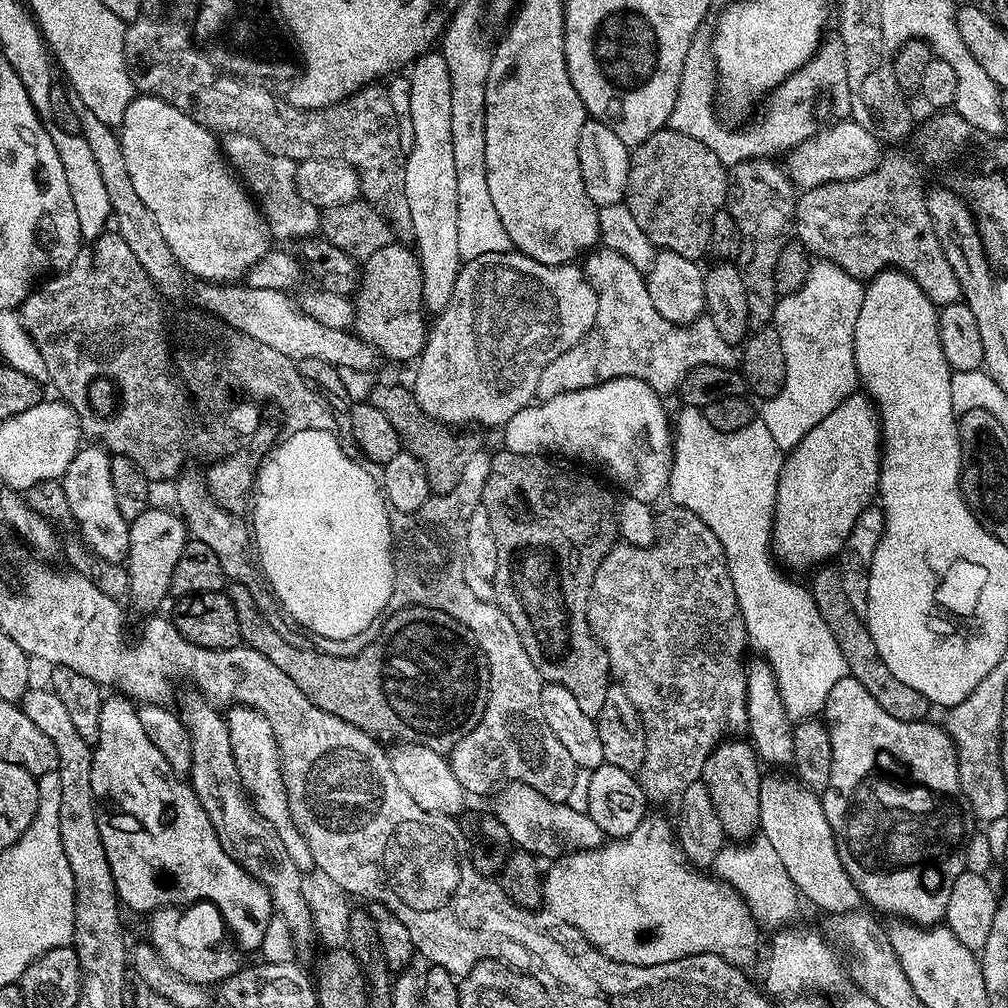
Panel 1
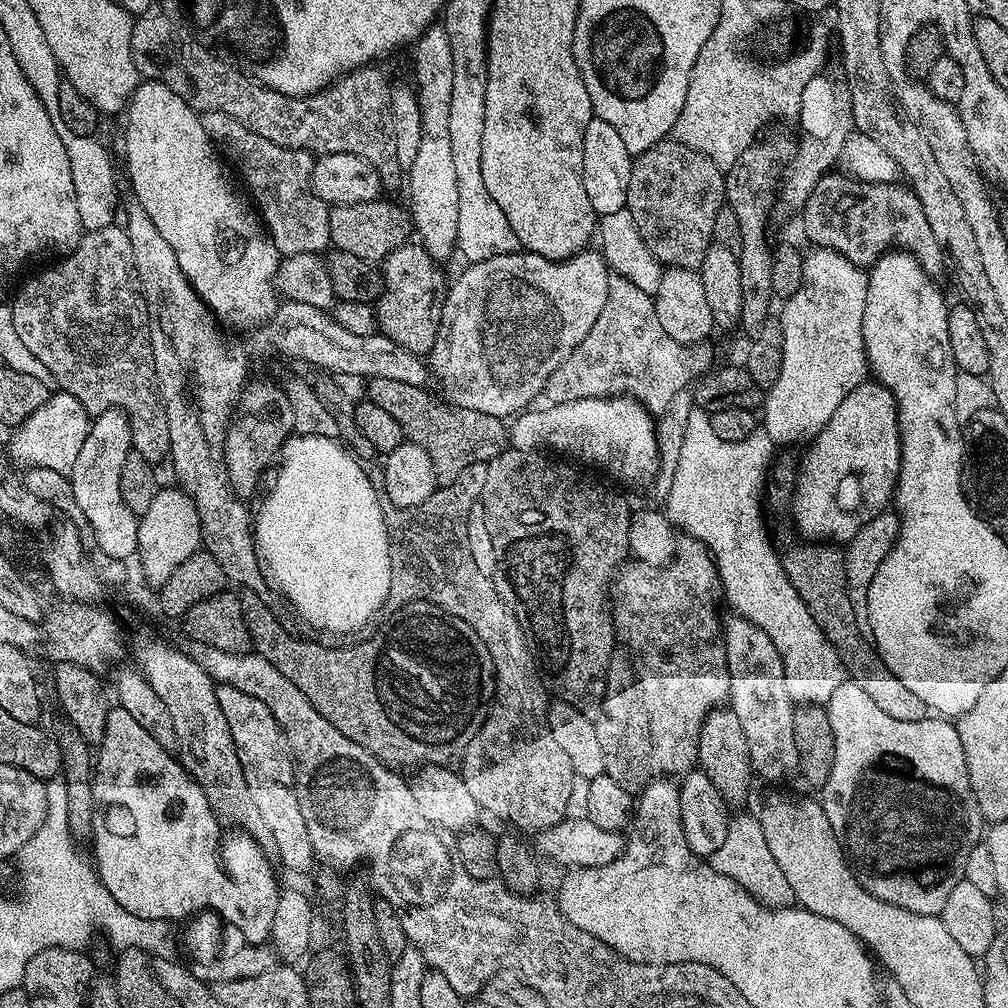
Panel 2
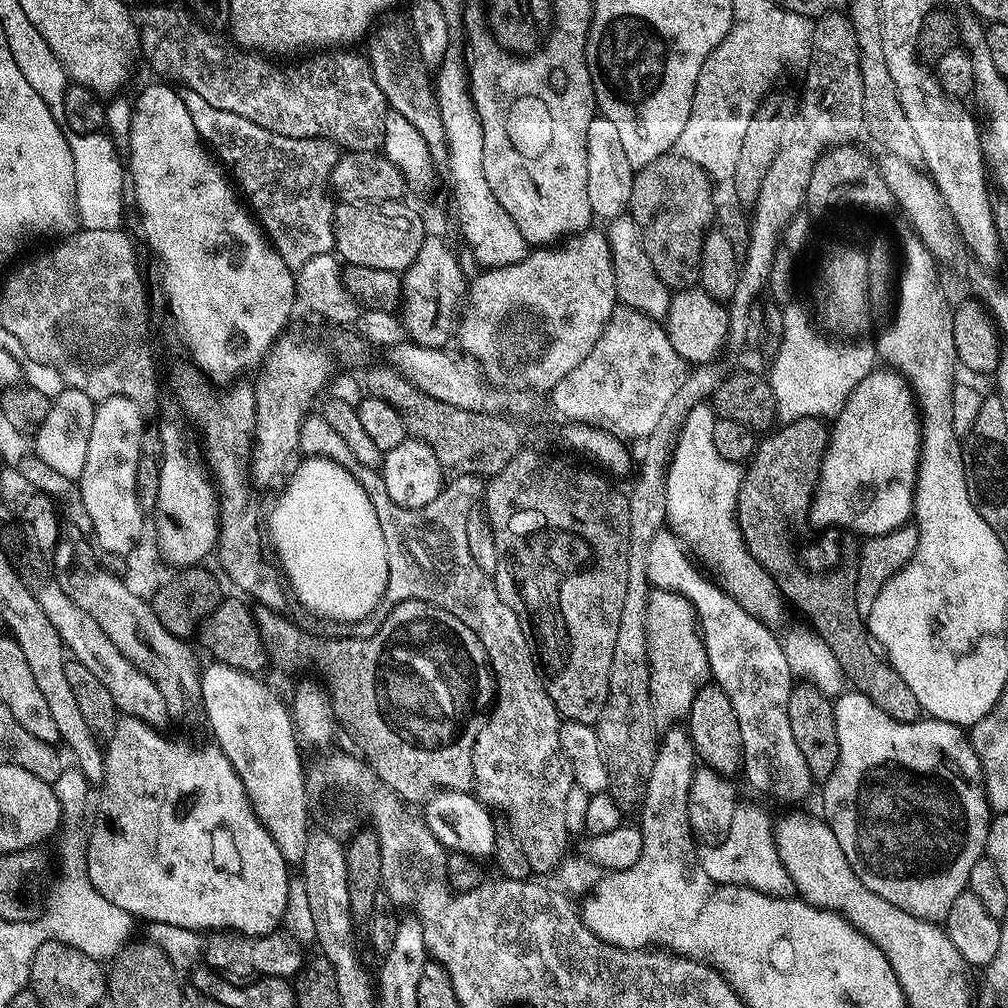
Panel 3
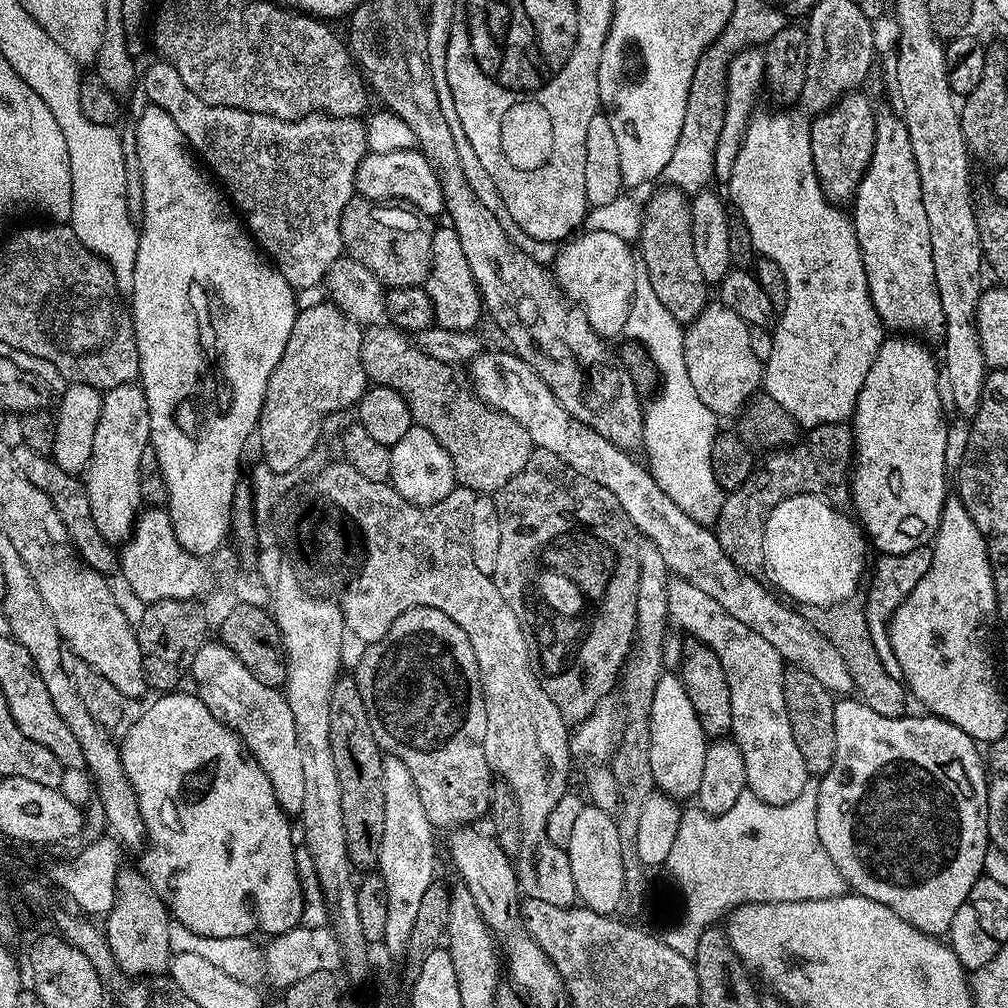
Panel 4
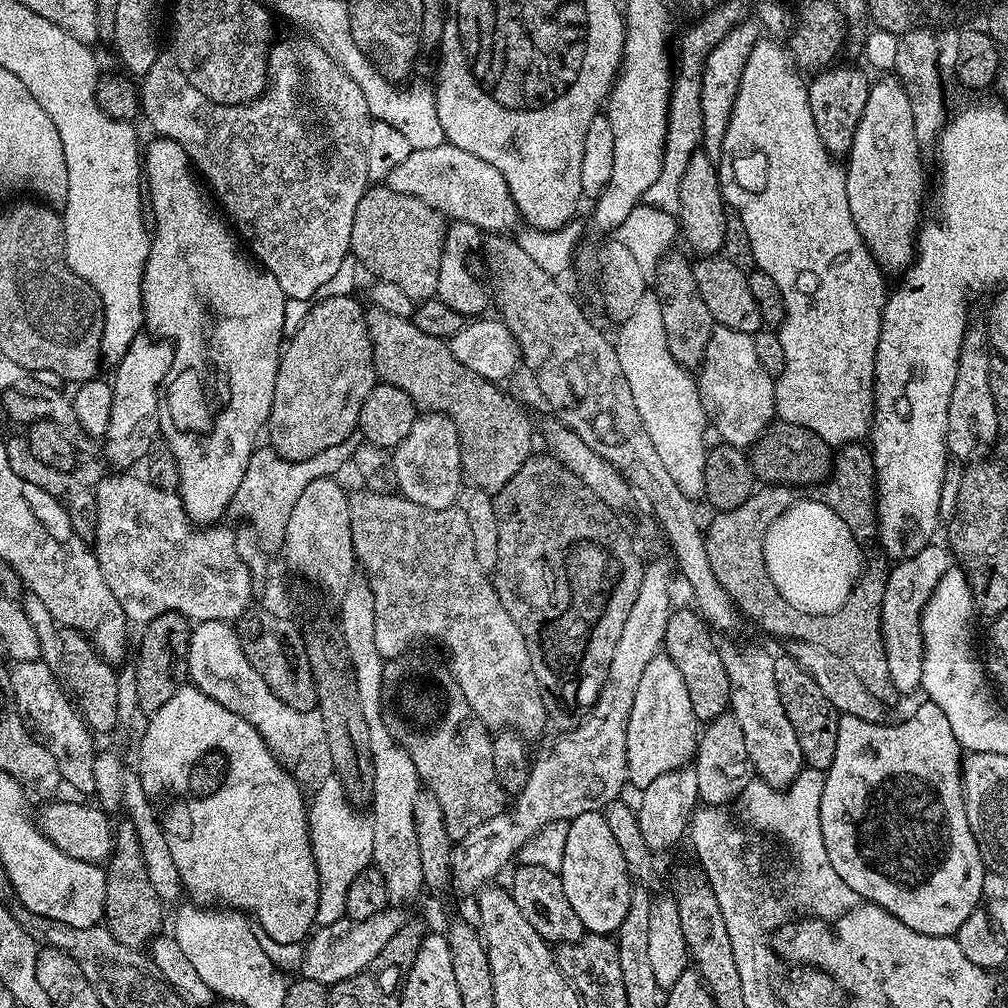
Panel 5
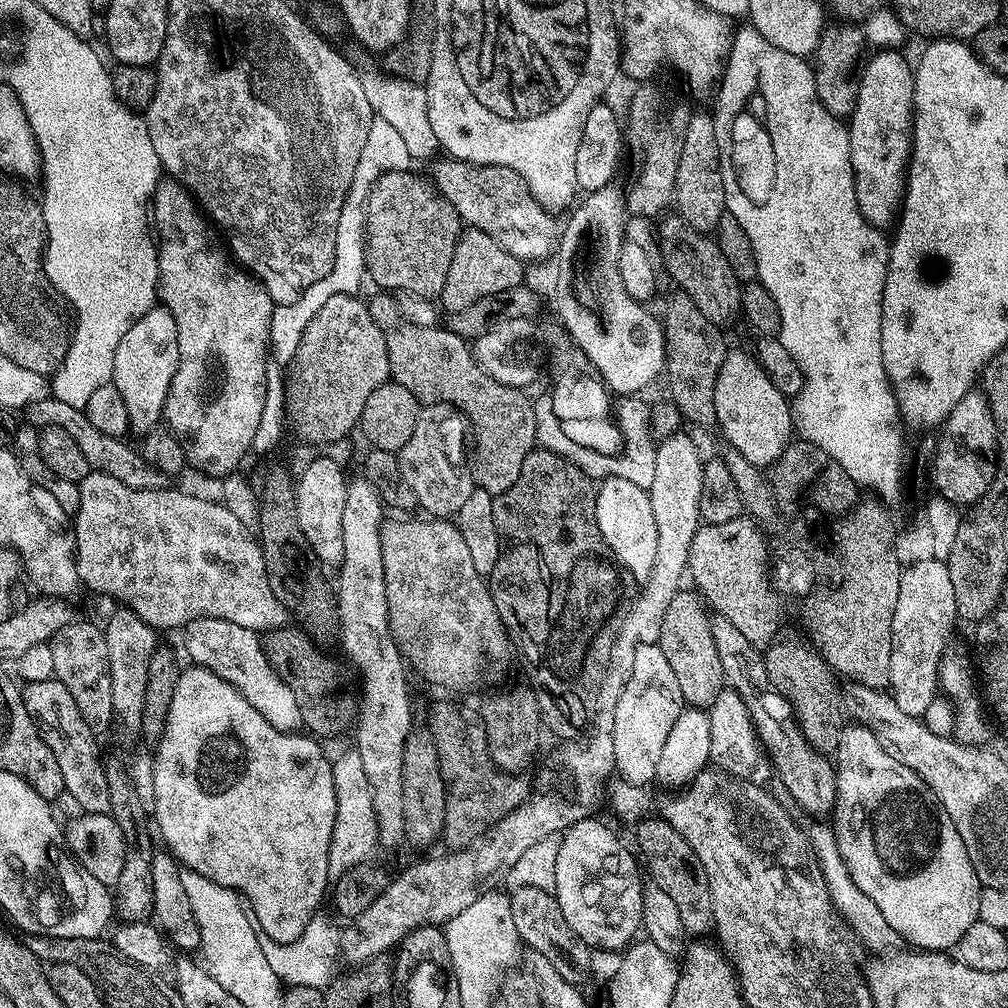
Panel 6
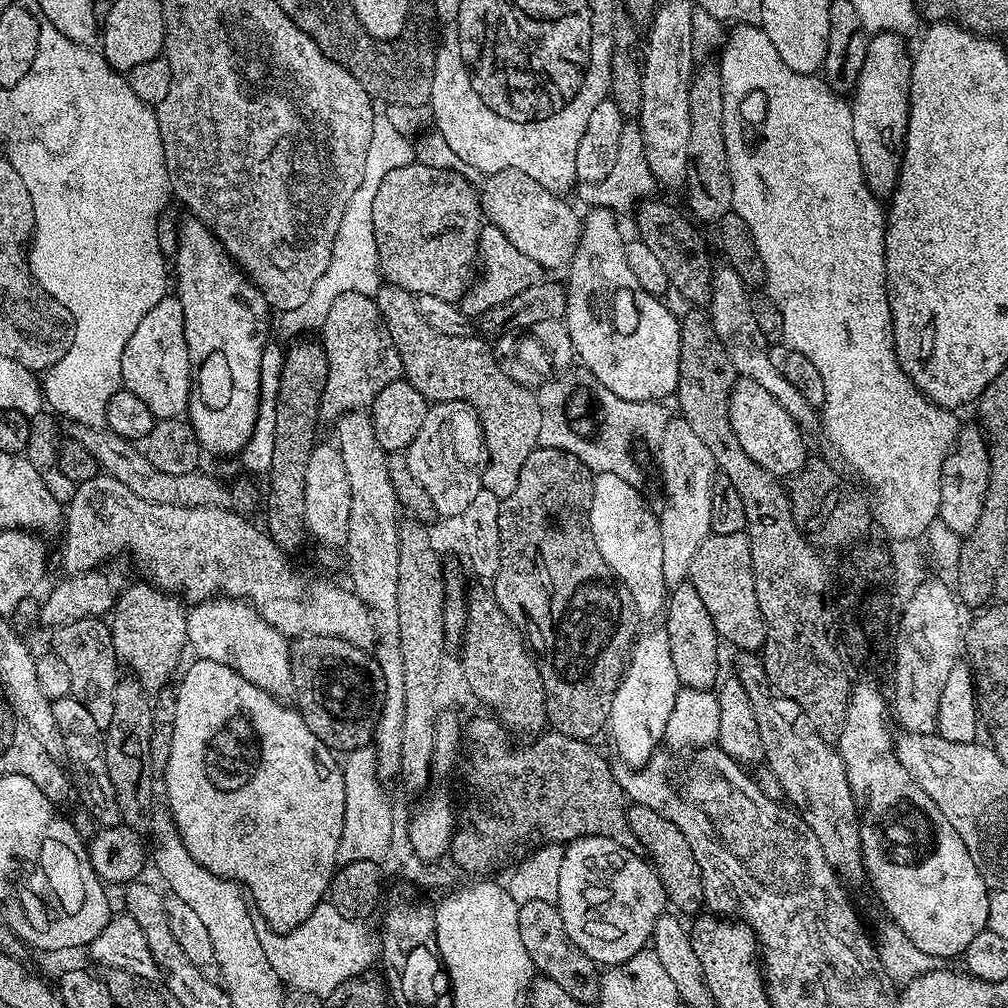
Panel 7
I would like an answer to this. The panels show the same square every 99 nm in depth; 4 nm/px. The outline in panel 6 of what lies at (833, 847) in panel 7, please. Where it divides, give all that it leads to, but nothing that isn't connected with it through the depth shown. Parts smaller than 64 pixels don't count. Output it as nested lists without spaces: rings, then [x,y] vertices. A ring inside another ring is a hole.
[[[713,615],[711,622],[710,634],[714,634],[714,646],[718,649],[718,659],[722,662],[727,687],[732,688],[746,702],[746,710],[750,710],[750,718],[756,725],[756,735],[760,737],[767,757],[769,754],[772,758],[777,774],[813,808],[818,815],[815,817],[827,817],[836,804],[836,769],[833,761],[821,752],[815,752],[810,742],[806,742],[790,702],[786,702],[782,694],[772,689],[770,674],[766,674],[764,652],[754,647],[738,631],[738,626],[734,626],[734,622],[724,616]]]

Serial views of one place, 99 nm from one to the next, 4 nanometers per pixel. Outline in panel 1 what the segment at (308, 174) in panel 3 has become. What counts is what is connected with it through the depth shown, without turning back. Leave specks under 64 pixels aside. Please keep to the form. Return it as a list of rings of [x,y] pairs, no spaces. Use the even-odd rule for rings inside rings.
[[[244,133],[225,135],[222,140],[222,151],[237,177],[243,181],[249,193],[254,197],[264,220],[268,223],[268,228],[277,241],[299,242],[306,236],[314,236],[320,232],[321,209],[306,202],[306,198],[298,194],[297,161],[278,157],[277,154],[266,150],[266,146],[262,146],[257,138]]]

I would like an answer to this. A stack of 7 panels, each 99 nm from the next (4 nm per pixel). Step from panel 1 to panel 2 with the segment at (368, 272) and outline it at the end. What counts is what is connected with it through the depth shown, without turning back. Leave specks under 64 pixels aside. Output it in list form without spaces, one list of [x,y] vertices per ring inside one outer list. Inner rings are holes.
[[[418,242],[403,244],[382,261],[382,287],[380,297],[374,301],[377,329],[421,358],[427,357],[434,346],[440,325],[446,295],[446,279],[440,268]]]

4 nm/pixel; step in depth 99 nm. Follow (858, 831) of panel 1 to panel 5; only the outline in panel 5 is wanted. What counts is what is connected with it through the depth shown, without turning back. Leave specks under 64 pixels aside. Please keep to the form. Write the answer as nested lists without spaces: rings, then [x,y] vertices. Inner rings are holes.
[[[931,702],[923,703],[913,710],[912,720],[904,720],[901,724],[866,722],[862,718],[841,716],[838,722],[838,750],[834,750],[834,762],[828,767],[825,775],[820,803],[822,842],[826,842],[826,854],[830,854],[830,863],[834,866],[834,871],[844,879],[846,886],[850,886],[850,890],[854,890],[854,894],[860,896],[861,901],[885,908],[890,914],[894,914],[894,918],[898,918],[898,922],[906,922],[910,930],[918,930],[918,934],[955,936],[962,922],[966,922],[966,918],[970,918],[970,914],[981,907],[986,869],[982,862],[982,854],[978,854],[978,842],[974,842],[974,834],[970,834],[970,822],[966,822],[960,743],[958,738],[954,738],[954,730],[950,730],[950,722],[944,720],[942,710],[938,710],[938,706]],[[935,776],[936,792],[928,792]]]

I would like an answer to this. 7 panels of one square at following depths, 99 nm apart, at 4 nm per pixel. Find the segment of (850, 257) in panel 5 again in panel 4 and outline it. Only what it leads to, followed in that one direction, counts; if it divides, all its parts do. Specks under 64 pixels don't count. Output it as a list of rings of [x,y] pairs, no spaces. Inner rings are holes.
[[[760,110],[752,116],[748,128],[745,131],[744,140],[741,142],[741,148],[738,150],[737,157],[734,161],[733,174],[726,184],[726,190],[732,195],[731,207],[742,214],[742,218],[750,230],[753,249],[755,249],[761,257],[770,258],[774,262],[778,262],[778,266],[786,278],[786,286],[788,287],[788,301],[786,302],[786,306],[779,313],[778,319],[774,324],[770,358],[762,368],[763,391],[770,398],[774,398],[778,402],[778,406],[782,406],[782,410],[786,410],[786,414],[790,414],[794,417],[797,425],[809,429],[816,428],[819,424],[843,424],[851,417],[852,411],[856,409],[858,394],[862,390],[862,382],[866,382],[866,374],[870,374],[870,366],[874,366],[874,355],[866,354],[866,356],[860,356],[864,352],[864,344],[872,344],[871,346],[883,344],[886,339],[886,329],[884,325],[880,323],[880,315],[874,310],[872,291],[868,289],[868,279],[866,278],[866,270],[864,269],[862,254],[858,246],[856,229],[852,227],[849,217],[845,215],[845,213],[843,216],[843,214],[840,213],[841,209],[824,197],[824,191],[816,177],[814,162],[810,154],[808,128],[805,127],[805,125],[800,125],[799,122],[788,113],[791,111],[780,111],[784,112],[761,112]]]

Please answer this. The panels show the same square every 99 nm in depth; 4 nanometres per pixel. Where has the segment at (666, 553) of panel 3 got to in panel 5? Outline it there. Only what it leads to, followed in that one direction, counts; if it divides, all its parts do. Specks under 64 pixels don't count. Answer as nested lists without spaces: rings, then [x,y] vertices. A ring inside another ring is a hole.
[[[748,646],[725,651],[723,658],[727,678],[731,682],[730,714],[741,727],[753,771],[768,785],[787,788],[804,767],[804,759],[794,728],[790,725],[785,708],[781,706],[781,699],[778,698],[777,683],[774,682],[775,657],[760,648]]]

